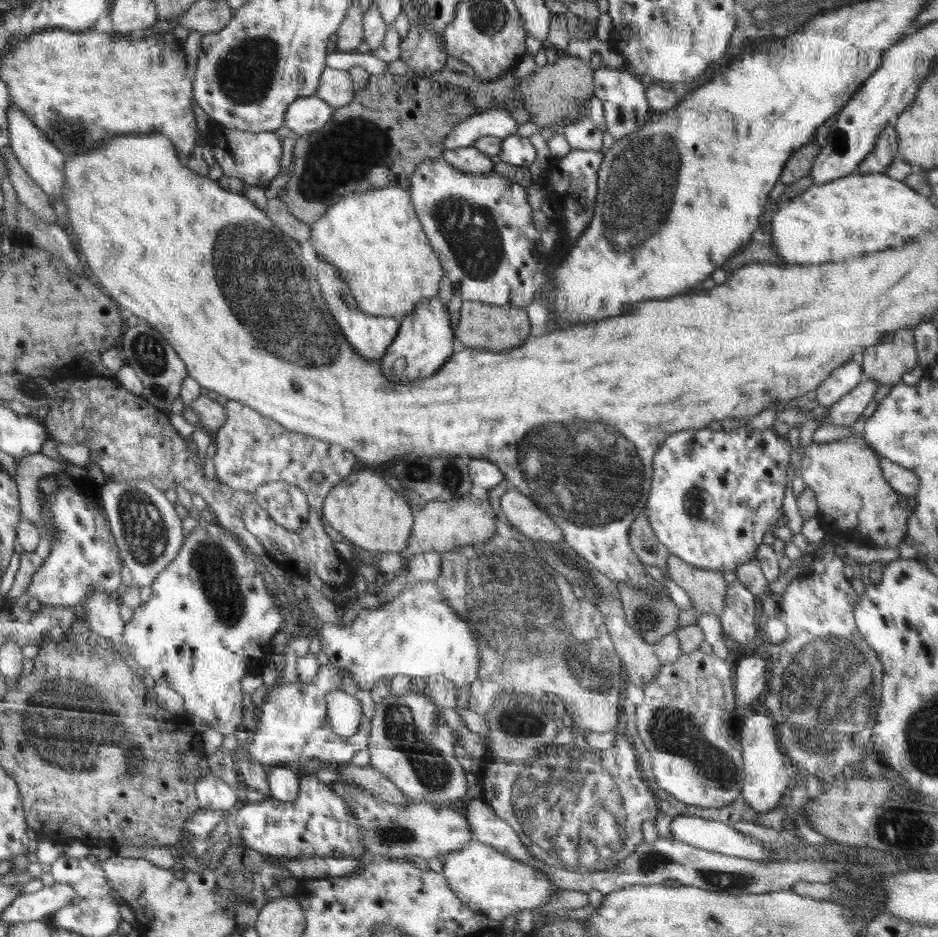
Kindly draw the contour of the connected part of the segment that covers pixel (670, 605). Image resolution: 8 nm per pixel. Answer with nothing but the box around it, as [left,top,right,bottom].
[617,582,680,644]

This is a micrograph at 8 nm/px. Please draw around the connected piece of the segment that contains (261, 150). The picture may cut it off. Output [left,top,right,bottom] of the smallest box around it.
[200,124,282,187]

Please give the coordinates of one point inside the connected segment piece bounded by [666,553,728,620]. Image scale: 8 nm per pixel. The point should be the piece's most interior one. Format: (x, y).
(706, 588)

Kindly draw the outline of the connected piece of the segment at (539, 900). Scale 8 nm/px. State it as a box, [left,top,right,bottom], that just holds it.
[442,840,559,920]

